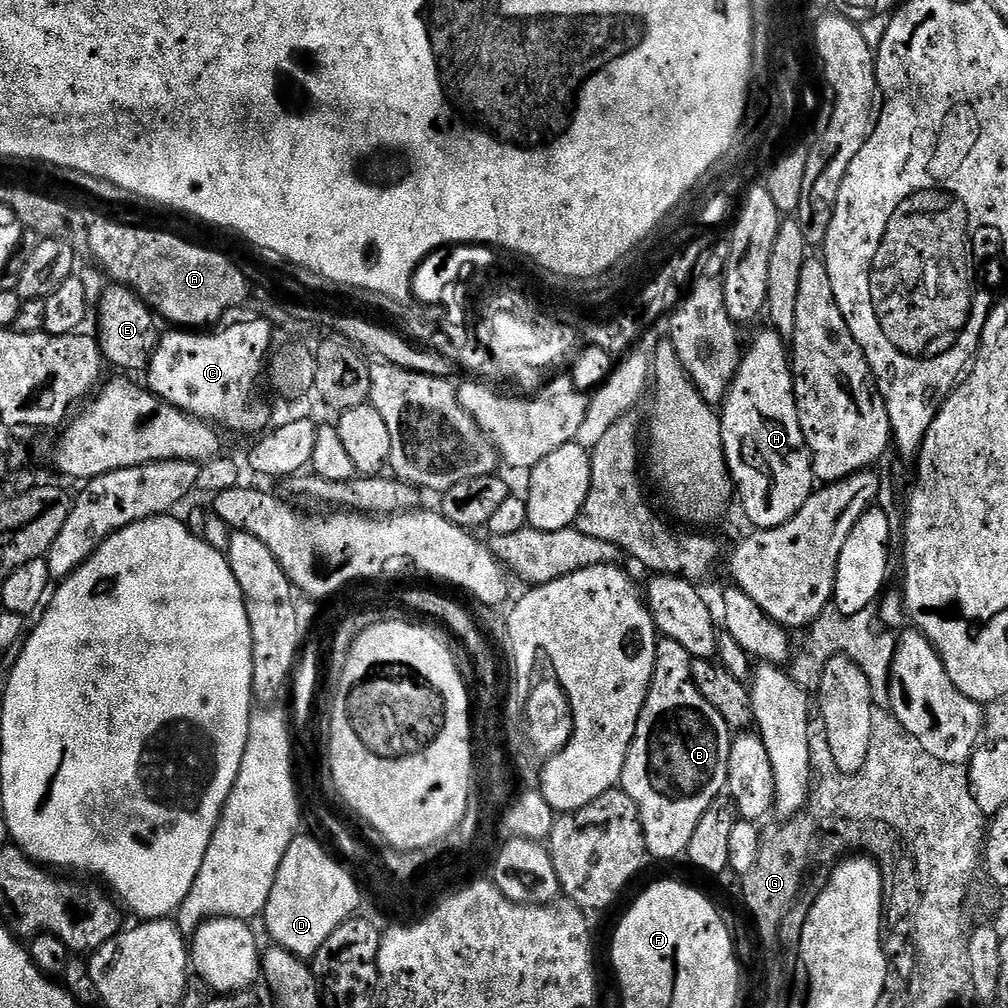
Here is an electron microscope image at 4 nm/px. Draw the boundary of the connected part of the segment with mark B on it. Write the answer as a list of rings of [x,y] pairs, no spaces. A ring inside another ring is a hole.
[[[667,638],[657,639],[656,642],[656,661],[654,662],[654,674],[652,681],[648,687],[648,697],[642,706],[642,714],[638,718],[638,726],[636,733],[632,739],[632,745],[628,751],[628,757],[624,763],[624,769],[620,775],[619,787],[634,802],[634,806],[640,815],[640,825],[644,831],[644,847],[647,855],[652,856],[656,860],[676,860],[687,853],[690,846],[690,837],[694,835],[694,830],[698,826],[698,818],[702,818],[702,814],[706,814],[706,810],[710,810],[710,806],[721,796],[728,786],[727,768],[730,766],[730,754],[732,741],[734,739],[733,729],[728,727],[728,723],[722,718],[722,714],[718,714],[718,710],[714,710],[714,706],[710,706],[710,702],[706,702],[706,698],[702,698],[702,694],[698,694],[698,686],[692,677],[693,658],[686,649],[682,647],[682,642],[674,642]]]

